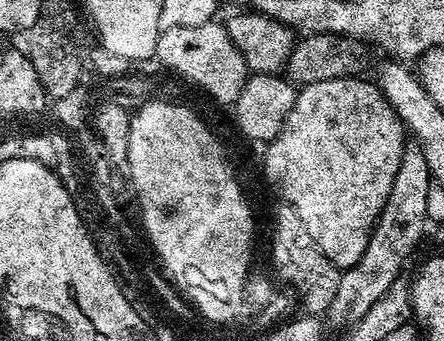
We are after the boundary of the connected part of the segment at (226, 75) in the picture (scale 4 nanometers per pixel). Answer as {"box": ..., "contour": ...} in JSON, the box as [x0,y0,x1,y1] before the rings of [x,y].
{"box":[156,22,246,106],"contour":[[[222,22],[162,28],[158,35],[156,57],[163,69],[171,68],[176,75],[191,80],[196,87],[203,88],[212,99],[219,100],[226,106],[232,106],[238,101],[240,90],[244,90],[246,85],[246,63]]]}

